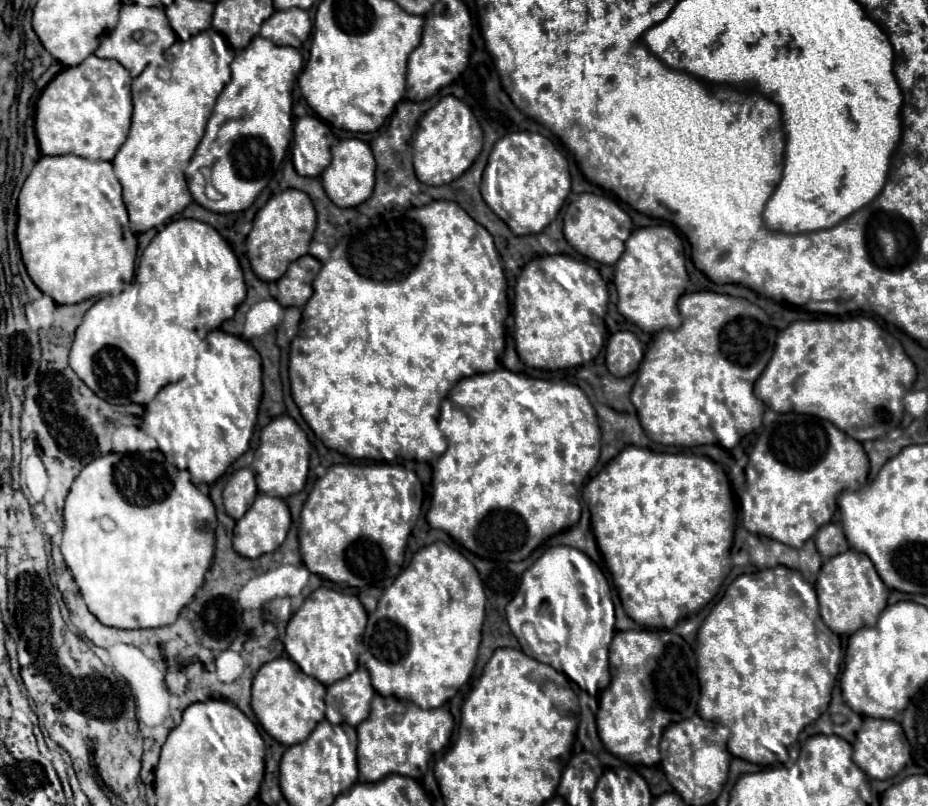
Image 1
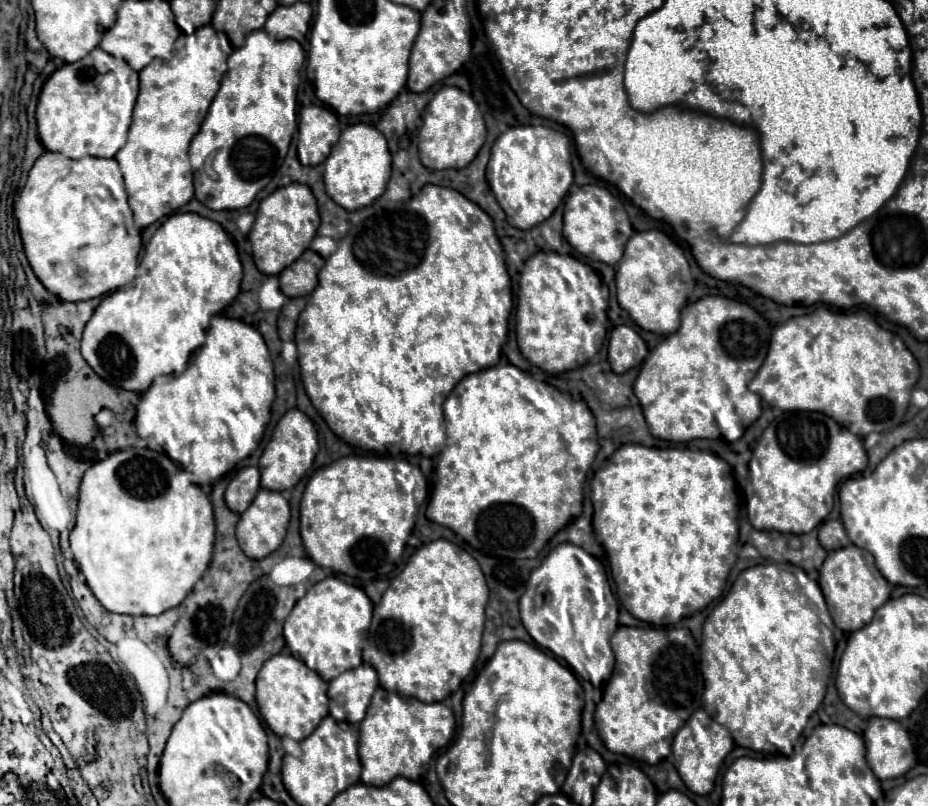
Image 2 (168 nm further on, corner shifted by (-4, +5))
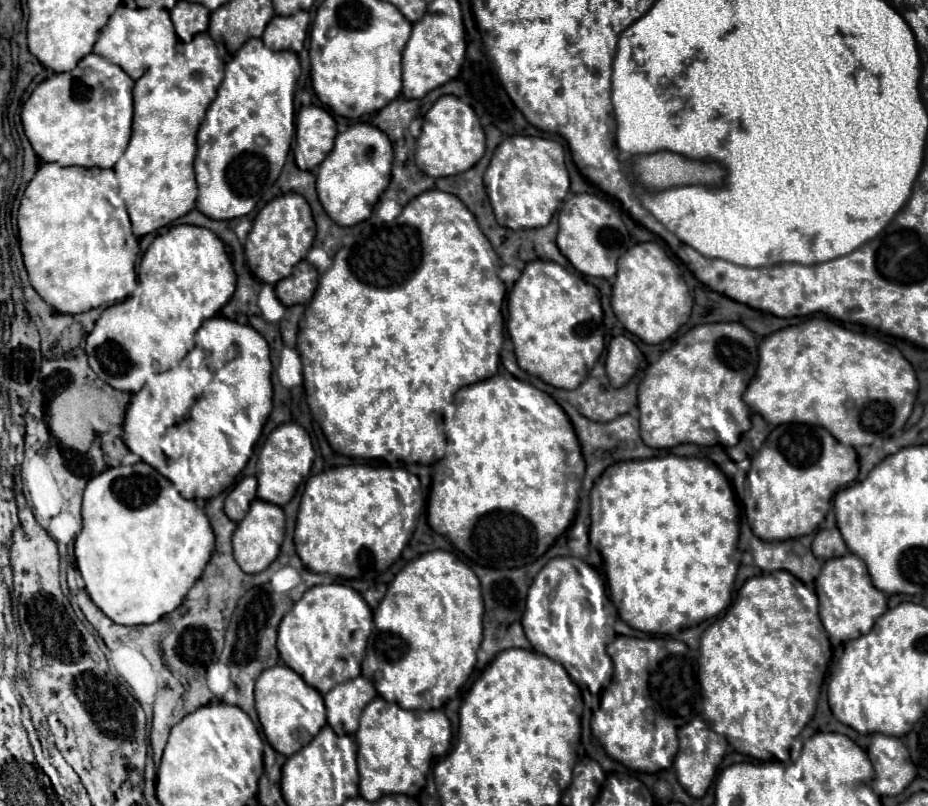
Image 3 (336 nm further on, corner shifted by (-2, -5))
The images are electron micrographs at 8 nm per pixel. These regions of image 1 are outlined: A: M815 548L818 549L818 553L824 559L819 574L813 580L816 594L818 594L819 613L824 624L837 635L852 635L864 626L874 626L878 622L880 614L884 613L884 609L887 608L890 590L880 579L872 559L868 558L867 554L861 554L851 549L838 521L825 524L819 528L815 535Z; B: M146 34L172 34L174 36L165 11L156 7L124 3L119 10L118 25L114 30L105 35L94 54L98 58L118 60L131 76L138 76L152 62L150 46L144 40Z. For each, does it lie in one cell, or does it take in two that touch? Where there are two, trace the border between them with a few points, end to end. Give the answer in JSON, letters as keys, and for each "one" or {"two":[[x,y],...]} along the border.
{"A":{"two":[[851,549],[837,553],[824,560]]},"B":"one"}

